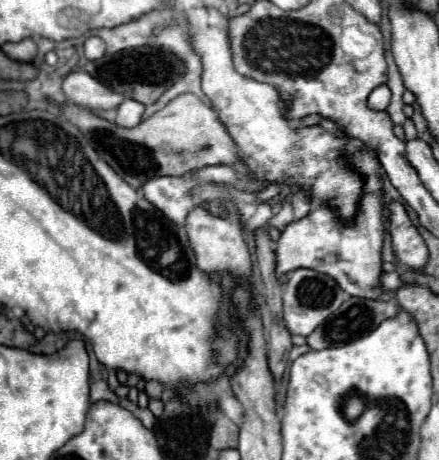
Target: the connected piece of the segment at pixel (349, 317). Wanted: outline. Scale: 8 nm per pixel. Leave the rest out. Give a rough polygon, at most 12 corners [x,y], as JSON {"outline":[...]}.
{"outline":[[351,297],[307,337],[349,343],[395,317],[391,301]]}

